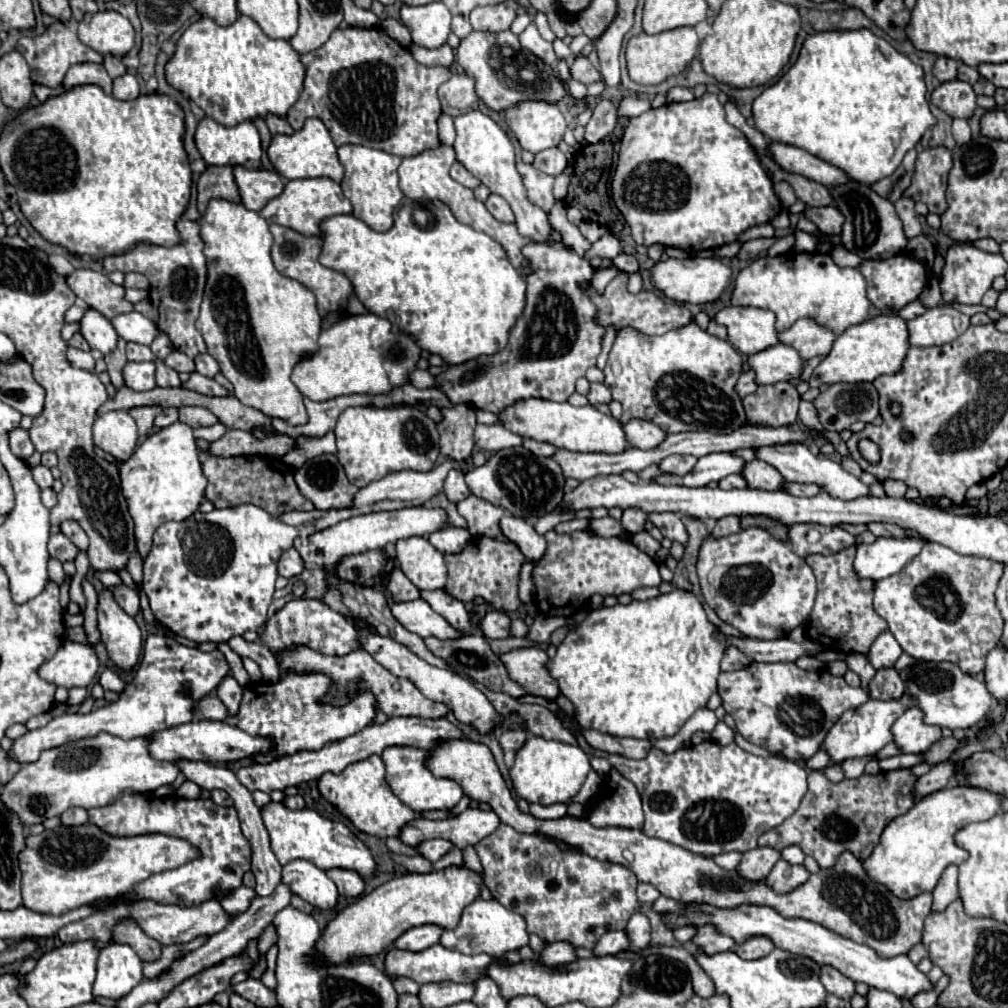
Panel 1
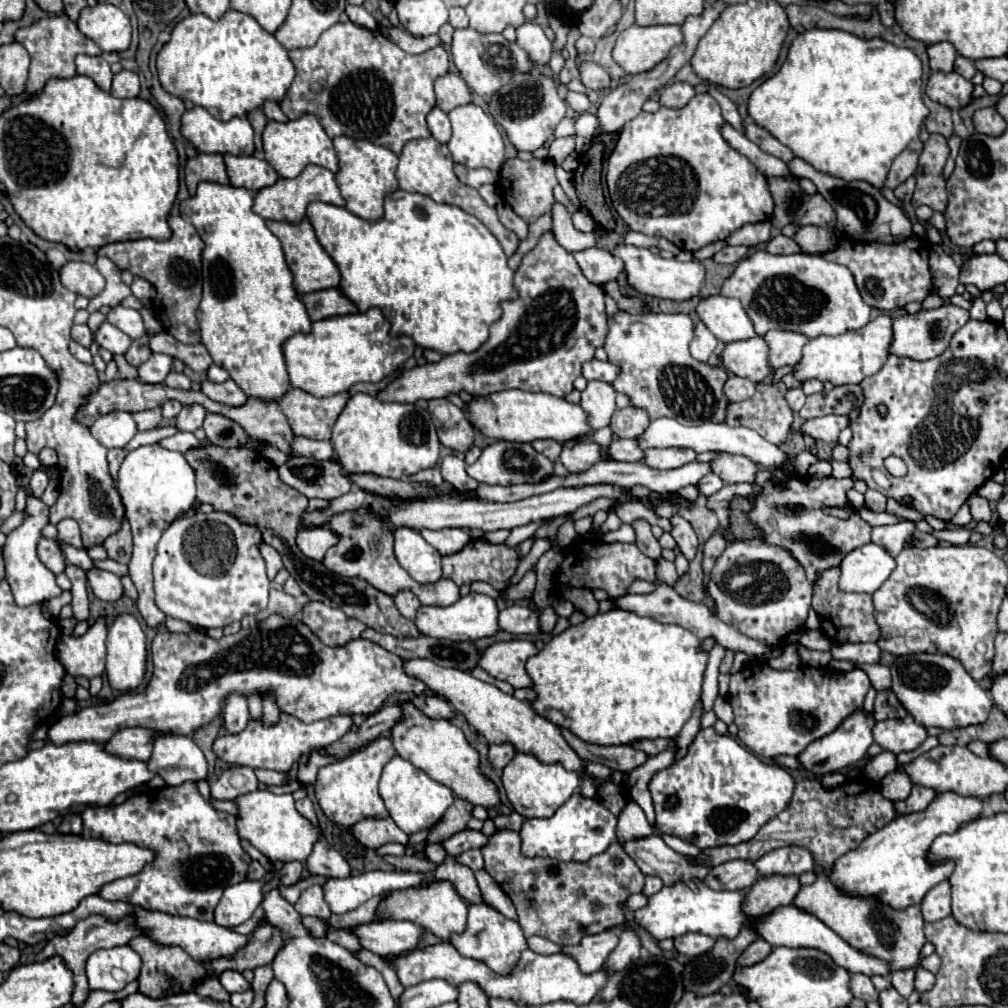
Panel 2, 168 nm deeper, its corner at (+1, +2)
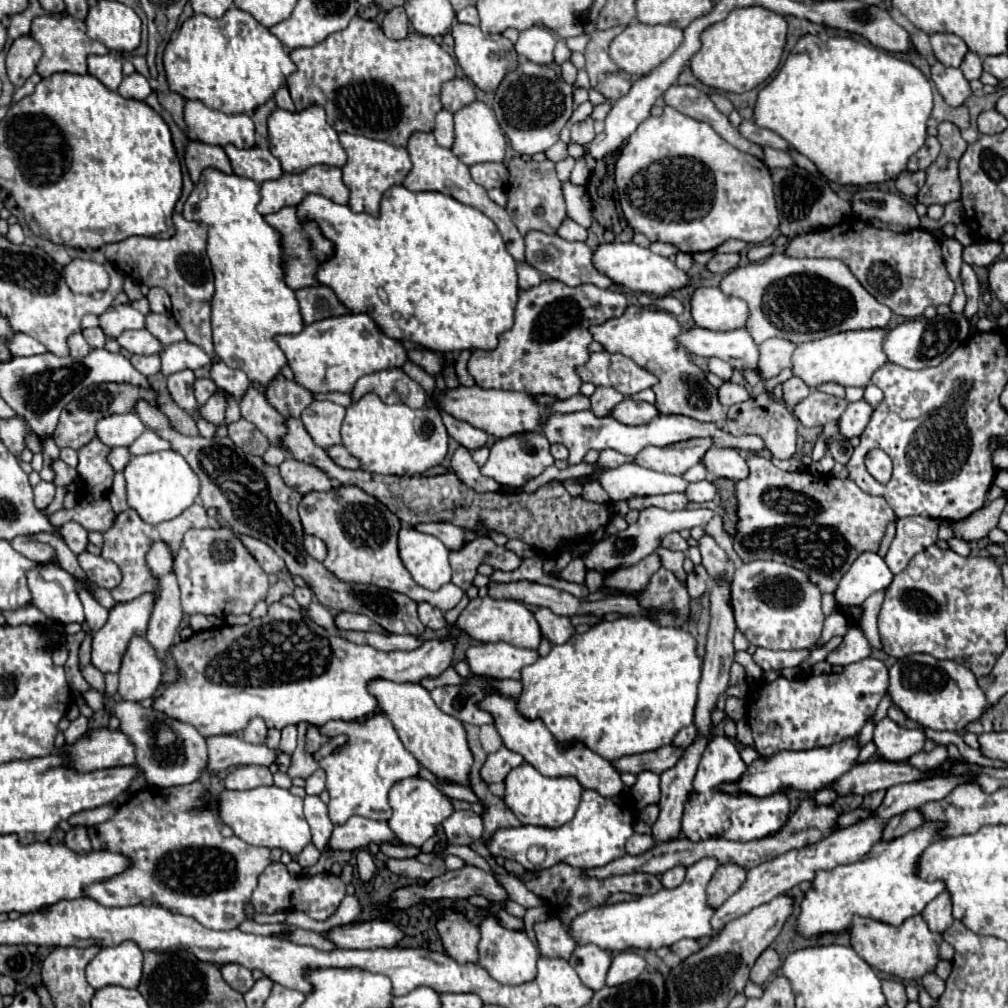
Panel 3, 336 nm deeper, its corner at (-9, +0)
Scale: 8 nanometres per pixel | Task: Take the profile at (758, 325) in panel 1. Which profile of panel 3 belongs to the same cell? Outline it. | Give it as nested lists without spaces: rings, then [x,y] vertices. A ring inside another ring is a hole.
[[[696,288],[690,310],[696,326],[708,330],[736,330],[744,328],[748,320],[748,306],[744,306],[744,300],[726,296],[720,288]]]

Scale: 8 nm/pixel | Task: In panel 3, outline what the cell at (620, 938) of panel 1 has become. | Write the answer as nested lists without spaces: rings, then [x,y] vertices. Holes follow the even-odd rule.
[[[596,944],[576,946],[570,958],[570,966],[576,970],[582,984],[594,992],[604,986],[610,962],[610,954],[606,950],[600,950]]]

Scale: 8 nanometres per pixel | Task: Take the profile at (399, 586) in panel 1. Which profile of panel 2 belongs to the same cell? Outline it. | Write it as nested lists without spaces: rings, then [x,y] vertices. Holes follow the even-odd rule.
[[[400,590],[396,596],[394,596],[394,604],[396,608],[400,610],[402,616],[406,616],[408,620],[414,618],[416,610],[420,608],[420,600],[410,592],[410,590]]]

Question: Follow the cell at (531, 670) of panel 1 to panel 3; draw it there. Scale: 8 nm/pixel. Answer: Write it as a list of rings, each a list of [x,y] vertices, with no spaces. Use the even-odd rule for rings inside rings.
[[[486,642],[466,650],[466,662],[472,674],[490,678],[514,678],[520,680],[520,670],[536,662],[536,650],[516,648],[508,642]]]

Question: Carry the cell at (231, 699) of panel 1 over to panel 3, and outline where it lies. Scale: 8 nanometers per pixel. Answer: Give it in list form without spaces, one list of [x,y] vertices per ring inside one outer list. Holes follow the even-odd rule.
[[[254,718],[244,730],[244,740],[250,744],[266,744],[266,736],[268,736],[268,728],[262,718]]]

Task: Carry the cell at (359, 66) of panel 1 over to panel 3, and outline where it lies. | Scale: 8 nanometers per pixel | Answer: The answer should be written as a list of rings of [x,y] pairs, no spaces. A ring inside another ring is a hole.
[[[360,16],[352,18],[348,28],[330,34],[324,42],[318,42],[312,48],[290,50],[290,58],[296,64],[296,72],[288,76],[286,86],[296,110],[304,110],[310,104],[320,104],[326,110],[328,124],[336,132],[360,134],[392,146],[406,146],[412,132],[432,132],[434,118],[442,110],[440,88],[456,74],[454,58],[430,36],[410,32],[404,40],[390,40],[384,36],[376,20],[366,20]]]

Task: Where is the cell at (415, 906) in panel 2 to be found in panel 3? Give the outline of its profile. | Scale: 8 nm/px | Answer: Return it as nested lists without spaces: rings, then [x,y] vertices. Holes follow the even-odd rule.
[[[446,910],[444,918],[436,924],[444,944],[444,952],[460,964],[478,962],[480,930],[476,924],[466,920],[462,914]]]

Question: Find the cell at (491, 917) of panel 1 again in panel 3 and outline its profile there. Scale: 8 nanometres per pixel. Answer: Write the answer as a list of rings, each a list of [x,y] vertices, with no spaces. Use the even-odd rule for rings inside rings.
[[[488,916],[482,920],[480,924],[480,966],[498,982],[502,984],[524,984],[536,978],[536,962],[538,962],[538,950],[532,944],[532,940],[528,938],[526,932],[516,932],[516,930],[508,930],[502,928],[496,918]]]

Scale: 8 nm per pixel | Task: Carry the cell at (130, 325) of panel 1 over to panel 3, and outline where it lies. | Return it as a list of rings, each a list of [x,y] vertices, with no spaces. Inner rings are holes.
[[[130,304],[108,306],[108,310],[98,316],[98,320],[100,320],[100,328],[104,330],[104,334],[112,338],[118,338],[124,330],[144,328],[144,314],[134,310]]]

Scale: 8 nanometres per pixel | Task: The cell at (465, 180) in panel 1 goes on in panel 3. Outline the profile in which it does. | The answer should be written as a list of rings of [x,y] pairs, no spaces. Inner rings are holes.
[[[486,162],[486,164],[474,164],[470,166],[470,174],[476,184],[484,186],[486,190],[490,188],[504,188],[508,182],[508,170],[504,164],[496,162]]]

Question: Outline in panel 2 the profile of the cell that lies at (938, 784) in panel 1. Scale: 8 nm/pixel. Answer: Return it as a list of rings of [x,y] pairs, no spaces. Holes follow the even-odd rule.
[[[914,784],[910,796],[906,800],[898,800],[894,806],[898,808],[898,814],[910,814],[910,812],[924,810],[934,800],[934,796],[936,796],[936,792],[932,788]]]

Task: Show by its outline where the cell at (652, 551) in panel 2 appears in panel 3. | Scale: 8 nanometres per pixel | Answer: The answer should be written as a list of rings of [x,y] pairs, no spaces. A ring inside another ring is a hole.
[[[660,546],[656,552],[658,552],[660,558],[662,558],[662,566],[668,568],[668,570],[682,582],[682,586],[686,586],[686,572],[684,572],[684,568],[682,568],[684,554],[682,554],[682,552],[674,552],[674,550],[666,550],[666,548],[662,548],[662,546]]]

